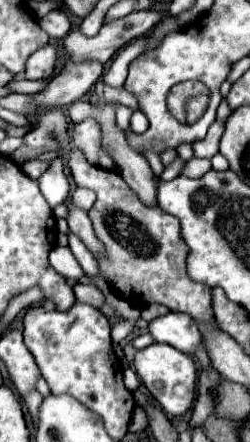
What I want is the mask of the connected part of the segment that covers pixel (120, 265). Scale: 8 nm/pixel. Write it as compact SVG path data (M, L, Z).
M79 149L71 153L69 167L79 187L87 187L97 193L97 201L91 207L89 217L93 221L95 235L105 245L97 263L113 291L135 307L161 303L171 311L189 313L199 321L211 321L211 289L203 283L191 281L185 271L187 245L181 239L179 219L157 207L143 205L119 173L89 165Z

